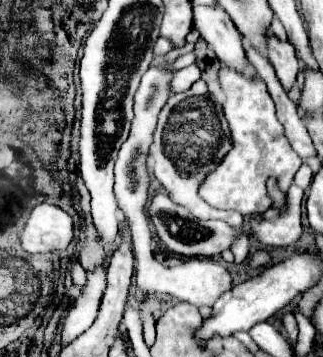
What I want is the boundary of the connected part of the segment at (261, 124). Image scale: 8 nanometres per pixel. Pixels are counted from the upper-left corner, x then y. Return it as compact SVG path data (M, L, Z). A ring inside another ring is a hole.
M222 69L218 75L220 89L224 93L224 115L230 125L232 149L222 157L214 171L210 171L200 183L198 195L216 209L238 211L242 215L264 213L272 207L272 197L268 195L266 181L276 179L282 193L288 191L294 173L302 165L302 159L294 153L284 137L284 129L274 113L274 103L266 85L256 77L256 73L238 73L232 69Z

